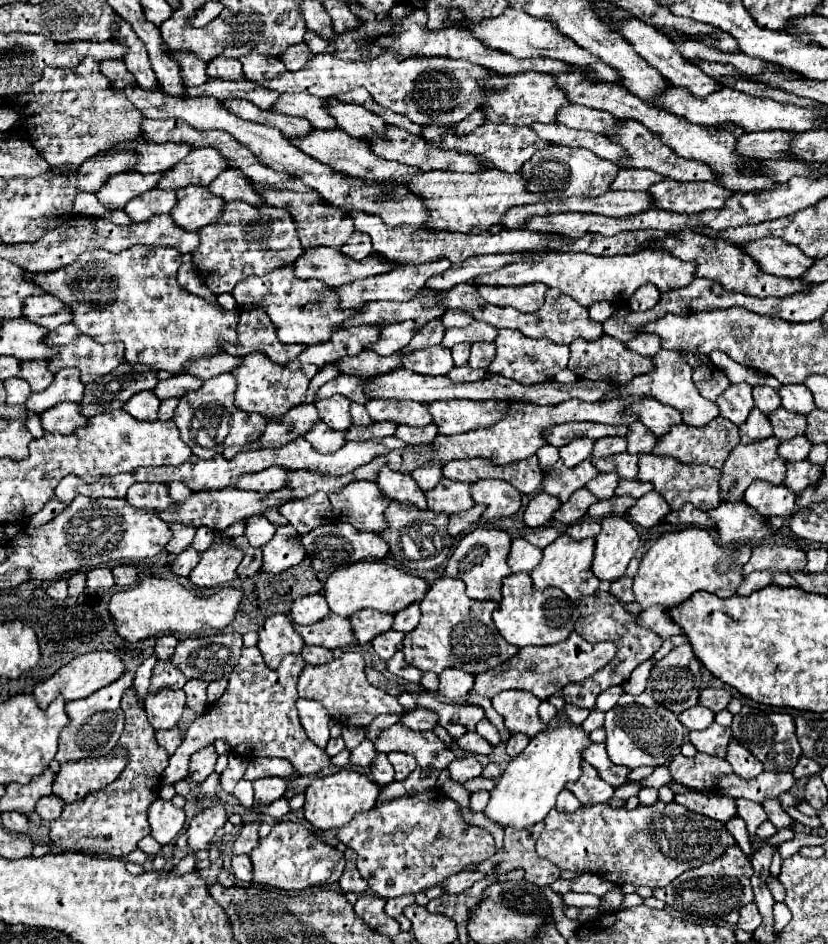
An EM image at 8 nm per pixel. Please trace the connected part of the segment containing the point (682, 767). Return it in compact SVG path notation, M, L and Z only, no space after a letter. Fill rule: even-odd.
M697 753L695 757L677 755L669 765L669 773L675 781L687 787L693 787L697 791L713 791L715 779L729 775L733 771L725 759Z

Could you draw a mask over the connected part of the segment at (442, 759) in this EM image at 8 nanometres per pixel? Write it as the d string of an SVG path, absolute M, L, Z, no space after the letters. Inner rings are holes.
M395 723L387 729L383 729L375 741L375 749L377 751L383 751L383 753L391 753L391 751L403 751L403 753L409 753L417 759L417 769L415 773L411 773L407 779L403 781L397 781L397 783L391 783L387 787L381 789L381 795L379 795L379 803L385 801L385 799L391 799L391 795L405 795L405 793L419 793L419 791L427 791L427 789L433 789L435 787L435 779L439 777L439 773L455 759L453 751L447 749L433 731L413 731L401 723Z

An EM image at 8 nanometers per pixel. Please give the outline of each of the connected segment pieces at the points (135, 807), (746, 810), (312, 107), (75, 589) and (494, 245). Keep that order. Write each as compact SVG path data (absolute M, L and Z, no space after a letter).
M135 685L125 691L121 709L125 715L125 729L111 755L119 755L121 751L127 753L127 767L119 779L105 787L105 791L89 795L83 803L65 805L61 817L51 821L51 845L55 851L85 851L101 857L127 857L137 849L137 843L149 835L147 809L157 799L163 771L169 765L169 753L157 743L155 729L145 717Z
M735 799L737 803L737 809L739 809L739 817L747 823L747 830L751 837L755 834L755 829L767 821L767 813L763 811L763 807L759 803L753 803L753 801L747 801L747 799Z
M281 93L279 99L273 105L273 111L303 117L317 129L333 129L333 127L337 127L335 119L329 115L329 111L325 111L323 99L317 99L313 95Z
M77 571L77 573L73 573L69 579L67 579L67 583L69 583L69 595L79 595L79 593L83 593L85 591L85 573L83 571Z
M343 209L355 223L355 229L361 233L367 233L371 237L373 249L383 253L387 259L393 259L397 263L407 265L421 265L431 263L437 259L449 259L451 263L461 263L473 255L489 255L489 253L513 253L513 251L537 251L541 247L541 233L521 229L521 231L501 231L497 235L491 233L479 233L479 235L461 235L461 233L449 233L449 231L425 231L423 227L387 227L381 217L369 215L365 211L353 211Z

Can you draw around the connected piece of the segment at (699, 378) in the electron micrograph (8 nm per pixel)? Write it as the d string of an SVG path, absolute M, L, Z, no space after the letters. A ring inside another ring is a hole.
M681 351L681 357L691 365L693 383L705 399L715 401L731 385L727 375L717 369L707 355L701 355L699 351Z

